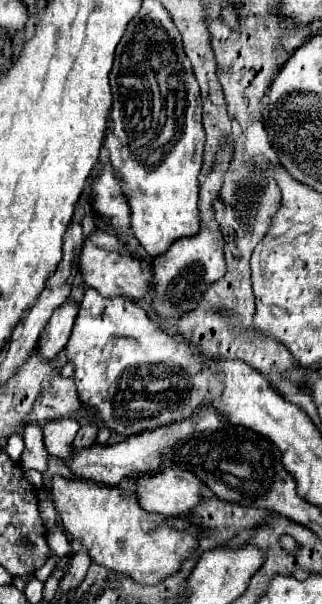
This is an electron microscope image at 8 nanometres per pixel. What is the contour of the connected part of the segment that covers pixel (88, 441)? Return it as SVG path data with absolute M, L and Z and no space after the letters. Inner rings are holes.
M87 424L87 426L81 426L75 440L73 440L73 448L75 450L81 450L81 448L91 448L93 442L95 442L95 436L97 436L97 426L95 424Z

